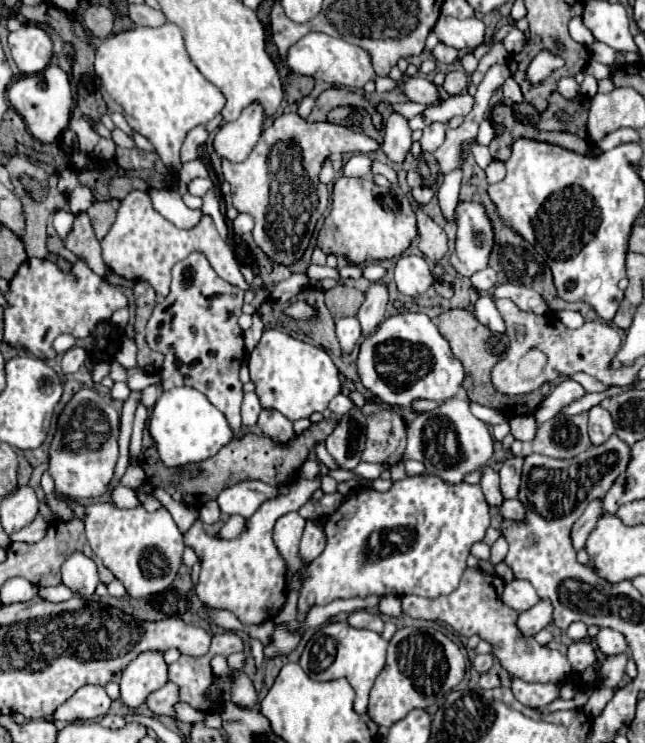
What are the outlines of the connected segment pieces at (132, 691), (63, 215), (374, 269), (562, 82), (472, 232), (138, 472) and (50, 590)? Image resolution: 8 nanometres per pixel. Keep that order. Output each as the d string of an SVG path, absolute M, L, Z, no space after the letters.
M143 651L135 657L121 675L121 699L135 709L145 703L151 691L161 689L167 683L167 663L163 651Z
M57 211L55 213L55 219L53 219L53 227L55 227L55 231L57 231L57 235L61 237L61 239L67 239L67 235L71 233L71 229L73 229L73 221L75 221L75 215L71 213L71 211Z
M371 264L363 269L363 277L371 282L379 282L386 275L387 270L380 264Z
M563 77L557 81L557 91L565 97L565 99L573 99L579 95L579 85L573 77Z
M459 201L457 241L455 255L451 257L451 263L459 275L471 277L489 265L489 255L495 245L493 235L493 225L491 219L487 219L485 205L475 201Z
M129 461L127 471L125 471L125 475L121 477L121 485L127 485L127 487L137 489L143 481L145 481L145 471L139 467L139 463Z
M55 585L55 587L39 587L39 595L47 601L59 603L59 601L67 601L69 597L73 597L73 593L65 587L65 585Z

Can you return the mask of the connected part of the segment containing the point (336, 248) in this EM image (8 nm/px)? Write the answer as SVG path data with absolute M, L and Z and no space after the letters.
M339 177L333 187L333 207L317 235L317 247L325 253L347 257L355 265L401 257L417 237L415 213L405 195L375 185L371 179Z

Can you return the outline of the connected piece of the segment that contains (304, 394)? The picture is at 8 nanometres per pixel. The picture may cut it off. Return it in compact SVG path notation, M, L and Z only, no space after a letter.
M279 327L263 331L261 341L249 357L249 373L261 405L281 411L291 421L309 417L315 411L323 413L329 401L341 391L339 371L331 355L323 347L293 339Z

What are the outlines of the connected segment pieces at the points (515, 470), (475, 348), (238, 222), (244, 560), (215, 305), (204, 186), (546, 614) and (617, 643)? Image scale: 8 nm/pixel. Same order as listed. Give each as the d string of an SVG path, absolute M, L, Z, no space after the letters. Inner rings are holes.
M509 455L501 469L499 469L499 475L501 475L501 493L503 497L517 497L517 489L519 489L519 481L521 481L521 465L523 465L523 457L515 457L515 455Z
M449 309L439 315L439 331L441 335L449 341L453 355L463 363L465 369L465 379L463 379L463 389L467 391L469 401L491 407L499 413L503 413L507 419L517 417L517 415L535 415L537 407L549 393L549 385L545 383L541 389L529 393L529 395L503 395L497 393L491 385L491 367L503 357L507 349L507 337L501 333L493 333L485 325L481 325L467 309ZM501 337L501 339L499 339Z
M239 215L239 217L235 219L235 223L233 223L233 229L235 229L237 235L251 233L251 229L253 229L253 217L249 217L249 215Z
M319 479L293 483L287 495L265 501L249 519L245 519L247 529L231 541L209 537L201 527L202 522L195 521L193 527L185 533L185 543L189 543L201 559L199 585L195 587L197 597L209 607L233 611L245 625L271 621L287 601L287 563L273 541L273 525L279 517L299 509L307 499L311 499L315 489L319 489Z
M195 251L187 259L179 261L173 267L173 281L171 281L171 293L163 299L163 303L157 303L153 309L153 315L147 323L147 343L153 351L159 351L165 355L161 379L165 387L177 387L187 385L207 395L207 399L225 413L229 425L233 425L233 433L237 437L241 427L241 401L243 401L243 383L239 379L239 367L245 357L245 343L243 343L243 329L239 327L241 317L241 305L243 305L245 291L237 289L235 285L221 279L215 269L211 267L209 259Z
M193 179L187 187L189 187L189 193L191 193L191 195L199 195L199 197L203 197L211 185L213 185L211 179Z
M541 599L535 607L519 615L517 627L521 629L523 635L535 635L537 631L545 629L549 623L553 623L553 605L549 599Z
M603 627L597 635L597 645L599 649L605 653L605 655L617 655L617 653L623 653L623 651L629 651L629 645L625 641L625 637L615 631L615 629L607 629Z

